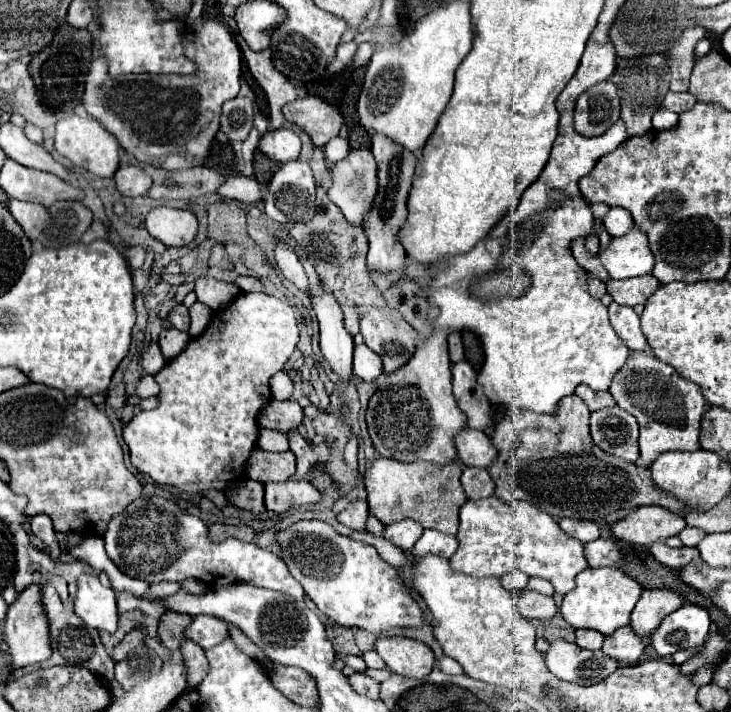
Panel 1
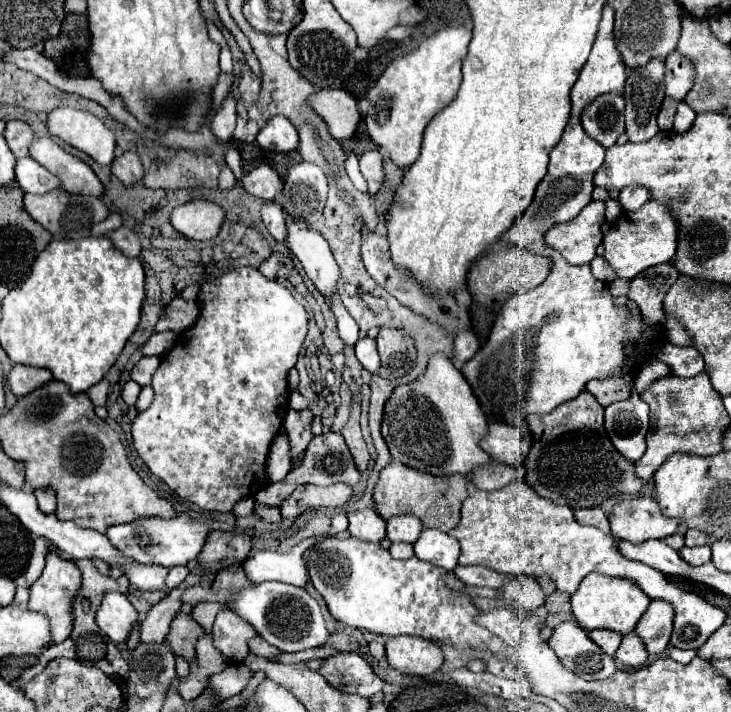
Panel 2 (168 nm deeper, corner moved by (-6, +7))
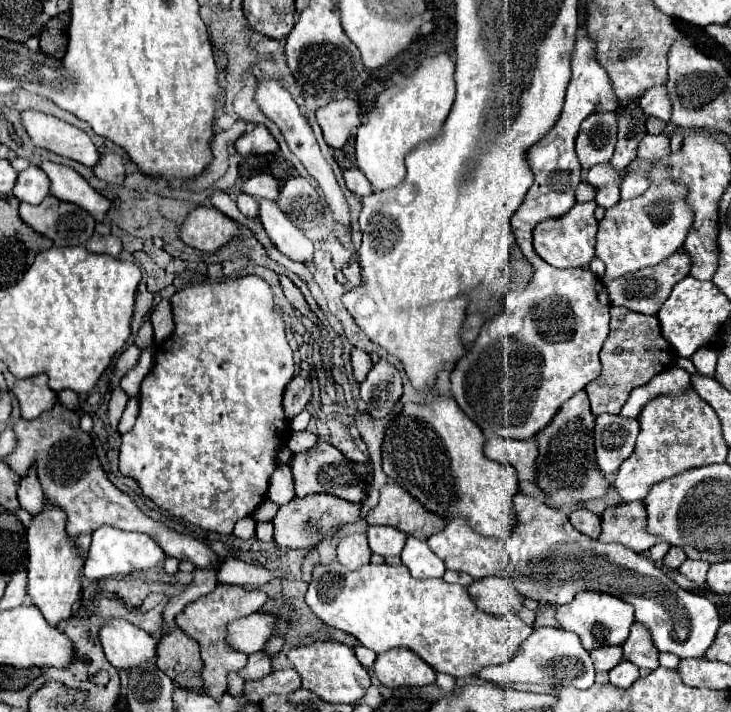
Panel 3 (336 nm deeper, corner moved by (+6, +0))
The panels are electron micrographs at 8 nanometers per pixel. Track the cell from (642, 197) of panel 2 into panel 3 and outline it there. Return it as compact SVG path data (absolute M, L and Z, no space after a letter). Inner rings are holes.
M628 171L628 175L624 177L622 181L622 187L620 187L620 195L622 199L632 199L632 197L638 197L642 195L650 185L650 179L646 173L638 173L638 171Z

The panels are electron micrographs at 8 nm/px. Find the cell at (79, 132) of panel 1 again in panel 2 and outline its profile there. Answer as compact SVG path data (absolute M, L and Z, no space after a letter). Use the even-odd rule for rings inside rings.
M56 108L48 114L52 136L86 152L98 164L112 164L116 158L116 140L112 130L100 118L78 108Z

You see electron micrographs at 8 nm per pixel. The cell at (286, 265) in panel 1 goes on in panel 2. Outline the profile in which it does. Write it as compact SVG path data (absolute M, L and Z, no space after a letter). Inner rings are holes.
M268 202L262 206L262 222L266 224L268 232L276 238L278 244L286 244L288 230L286 230L286 216L280 208L280 204Z

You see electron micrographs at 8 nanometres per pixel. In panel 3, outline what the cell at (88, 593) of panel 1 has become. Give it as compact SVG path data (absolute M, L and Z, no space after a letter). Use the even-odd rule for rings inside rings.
M110 619L100 629L100 641L106 653L106 659L118 671L130 671L140 663L146 663L156 655L158 639L138 629L136 625L124 619Z

